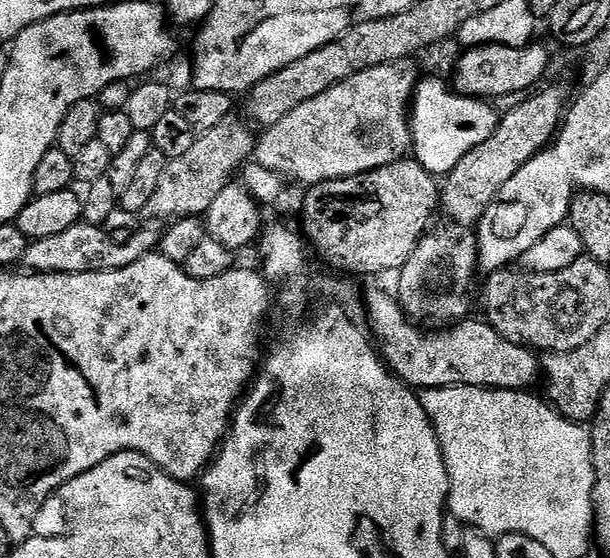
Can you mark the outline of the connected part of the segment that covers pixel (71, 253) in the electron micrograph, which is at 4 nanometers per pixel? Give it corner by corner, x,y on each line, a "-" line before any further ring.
80,223
55,234
52,238
39,238
32,241
23,261
29,272
62,272
63,274
83,274
84,272
114,272
123,270
139,258
150,255
160,245
161,232
153,226
141,226
122,245
111,242
108,231
96,224

